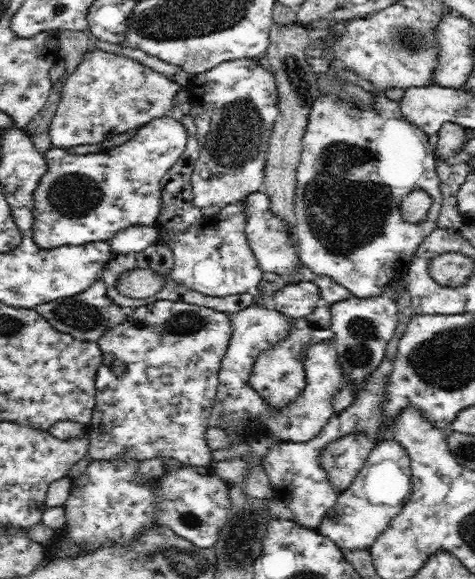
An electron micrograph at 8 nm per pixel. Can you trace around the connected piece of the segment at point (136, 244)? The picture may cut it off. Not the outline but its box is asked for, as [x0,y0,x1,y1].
[110,225,159,254]

